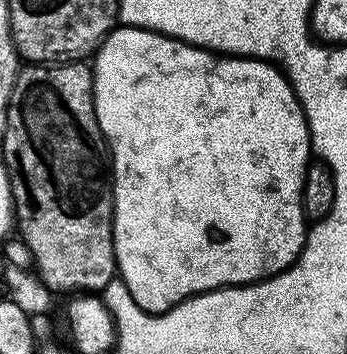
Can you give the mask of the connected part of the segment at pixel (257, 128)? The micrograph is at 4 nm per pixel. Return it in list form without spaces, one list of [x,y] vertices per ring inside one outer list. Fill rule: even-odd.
[[[132,26],[114,27],[113,31],[106,36],[100,48],[97,49],[91,67],[93,70],[95,114],[99,122],[99,130],[107,141],[108,155],[111,157],[111,179],[113,181],[113,257],[117,259],[117,270],[122,285],[129,291],[131,298],[135,298],[135,302],[143,311],[154,314],[165,312],[168,308],[174,308],[182,300],[187,300],[191,296],[198,296],[200,292],[213,292],[216,288],[256,284],[259,280],[267,280],[270,276],[278,276],[278,274],[284,272],[286,268],[290,268],[296,262],[297,255],[299,255],[301,248],[305,245],[307,235],[307,217],[305,208],[301,205],[301,195],[303,194],[305,171],[309,169],[311,163],[311,141],[309,138],[309,122],[305,118],[304,110],[301,109],[301,101],[298,100],[297,93],[293,90],[293,85],[289,83],[284,71],[280,67],[264,60],[238,58],[236,56],[226,56],[210,52],[207,48],[197,48],[193,44],[184,44],[182,40],[174,40],[172,36],[159,32],[150,32],[148,28],[135,28]]]

